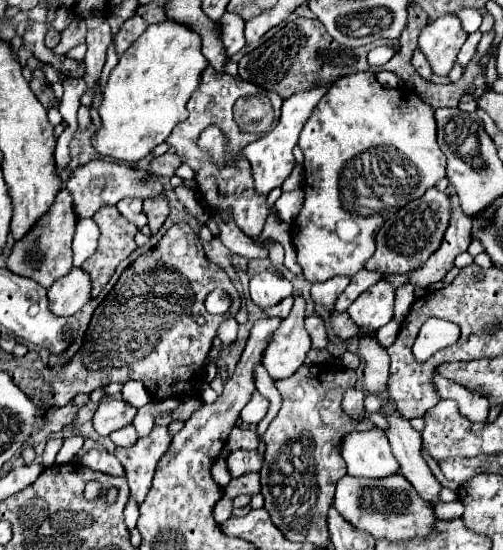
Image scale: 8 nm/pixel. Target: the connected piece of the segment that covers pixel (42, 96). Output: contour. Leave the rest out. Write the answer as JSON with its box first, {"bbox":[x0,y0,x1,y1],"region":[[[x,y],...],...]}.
{"bbox":[30,71,60,109],"region":[[[32,71],[32,83],[30,83],[32,91],[36,93],[38,101],[48,109],[48,107],[56,107],[60,101],[54,97],[54,91],[52,91],[52,85],[46,81],[44,73],[42,71]]]}

